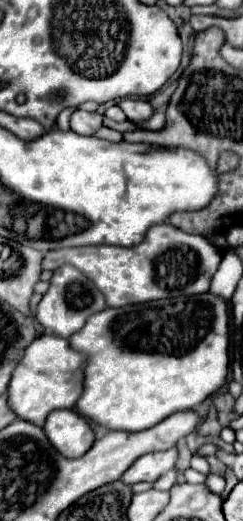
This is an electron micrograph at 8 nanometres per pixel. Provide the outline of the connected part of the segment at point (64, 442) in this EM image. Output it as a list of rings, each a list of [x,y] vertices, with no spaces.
[[[53,410],[43,430],[49,442],[53,442],[53,448],[65,458],[79,458],[95,440],[89,422],[75,410]]]

